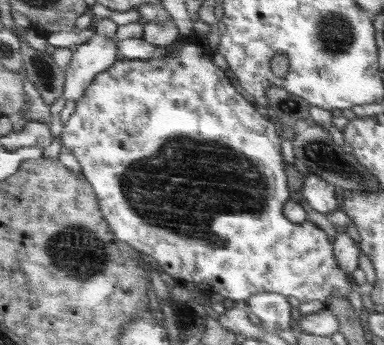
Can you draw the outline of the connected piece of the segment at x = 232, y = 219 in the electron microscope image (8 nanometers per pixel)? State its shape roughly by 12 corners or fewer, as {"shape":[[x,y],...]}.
{"shape":[[196,32],[63,123],[120,241],[234,302],[352,293]]}

